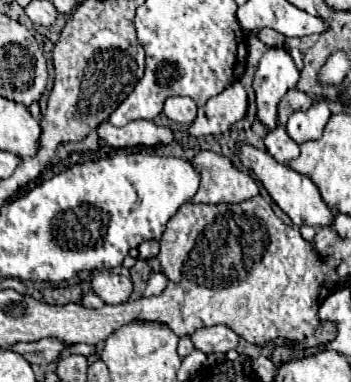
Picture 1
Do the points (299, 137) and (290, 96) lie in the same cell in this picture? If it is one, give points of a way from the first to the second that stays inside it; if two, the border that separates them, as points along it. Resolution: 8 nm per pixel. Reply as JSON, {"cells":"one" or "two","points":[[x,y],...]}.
{"cells":"two","points":[[284,126],[295,111],[306,111],[313,103],[316,103],[319,97]]}

